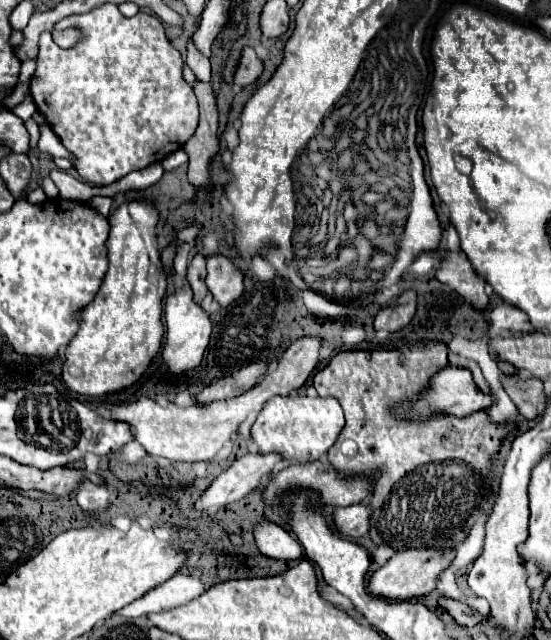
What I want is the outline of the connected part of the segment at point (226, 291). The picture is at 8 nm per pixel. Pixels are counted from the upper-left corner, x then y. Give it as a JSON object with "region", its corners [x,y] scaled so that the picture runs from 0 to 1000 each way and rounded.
{"region":[[[403,395],[381,398],[374,402],[374,408],[377,408],[374,445],[385,455],[388,467],[403,480],[414,480],[421,470],[428,470],[439,461],[443,427]]]}

